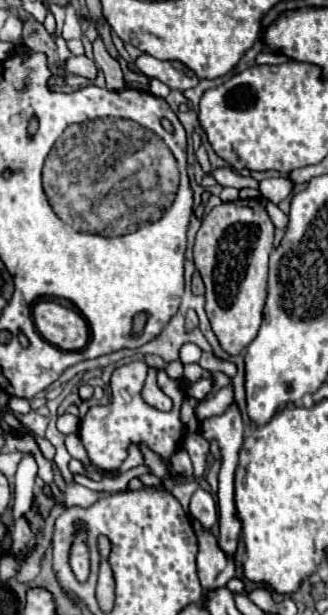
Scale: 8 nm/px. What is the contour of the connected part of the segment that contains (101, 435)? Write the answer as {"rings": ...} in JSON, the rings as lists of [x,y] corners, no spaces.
{"rings":[[[134,361],[128,363],[120,369],[114,371],[110,387],[112,387],[112,403],[104,407],[92,407],[86,417],[80,421],[80,439],[94,463],[98,467],[116,467],[118,461],[122,463],[128,455],[128,445],[130,443],[140,443],[152,449],[158,455],[166,455],[166,459],[176,453],[180,447],[180,439],[184,435],[182,421],[180,421],[180,403],[182,403],[182,387],[178,381],[170,379],[166,373],[158,373],[158,387],[172,399],[172,411],[162,413],[150,405],[144,403],[140,391],[148,375],[148,365],[144,361]]]}

